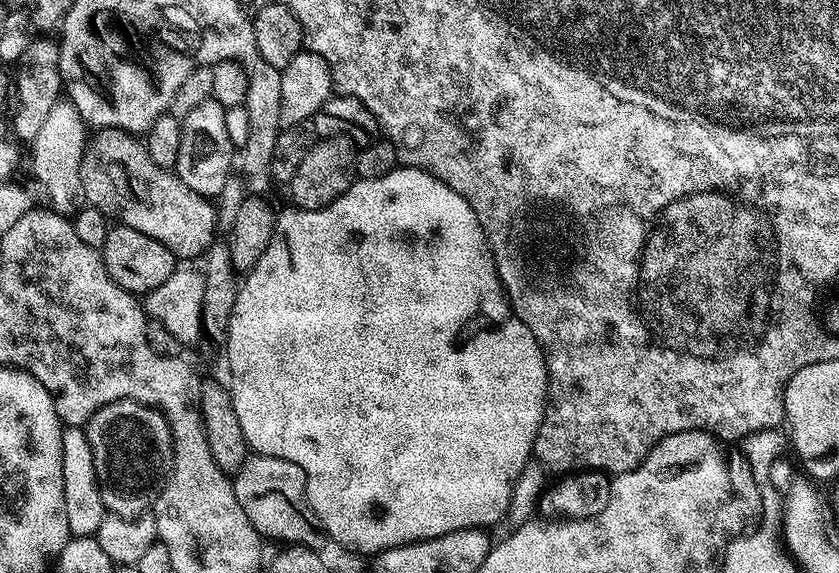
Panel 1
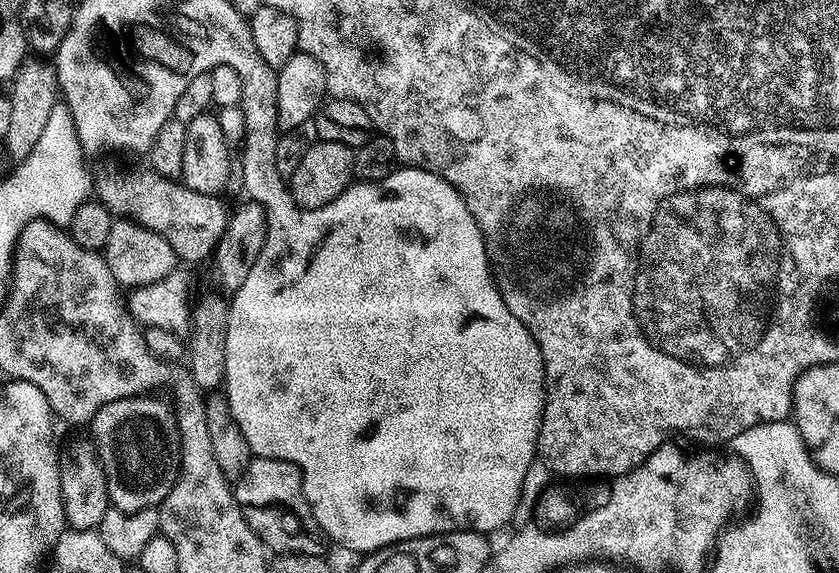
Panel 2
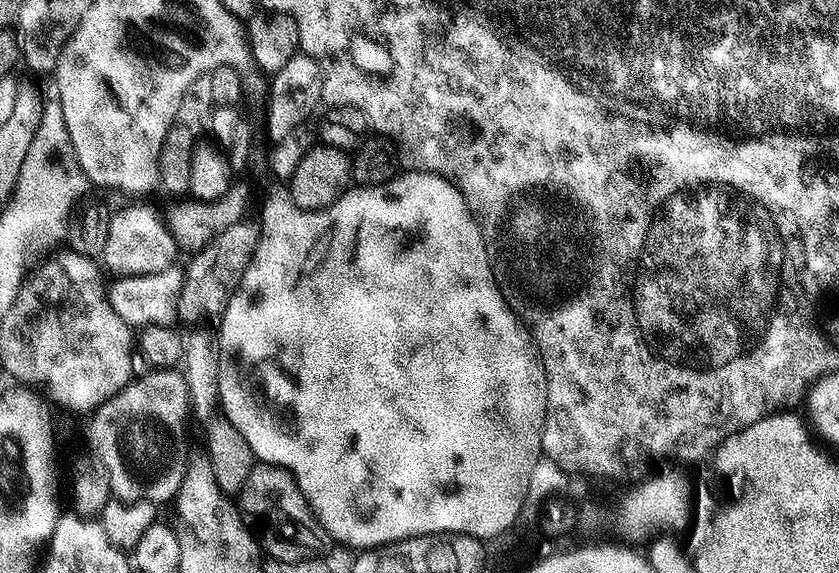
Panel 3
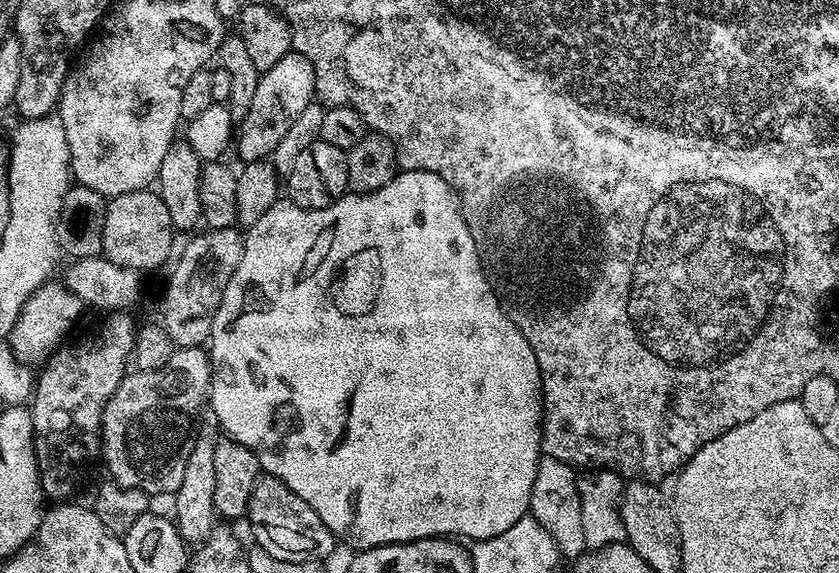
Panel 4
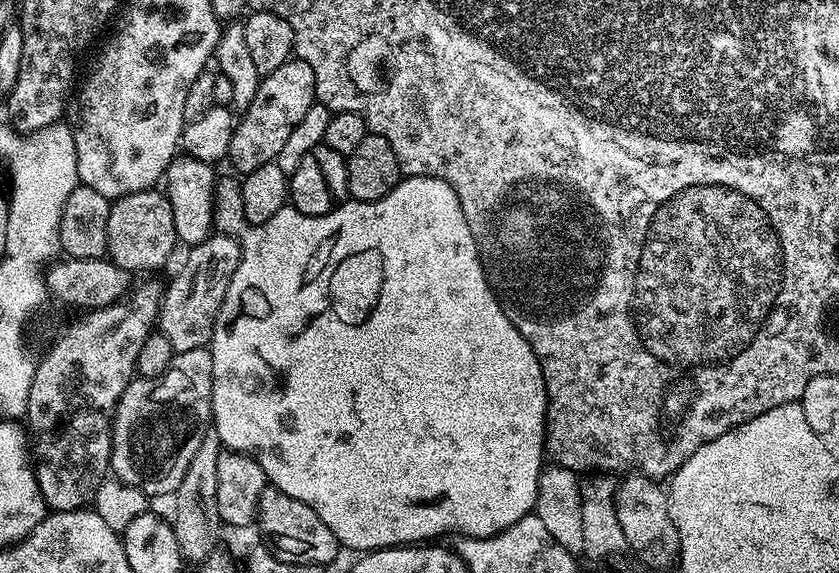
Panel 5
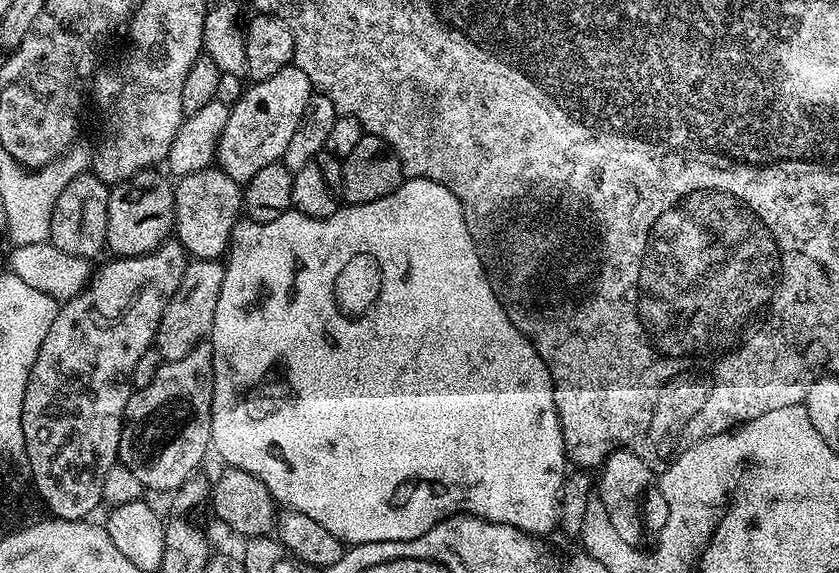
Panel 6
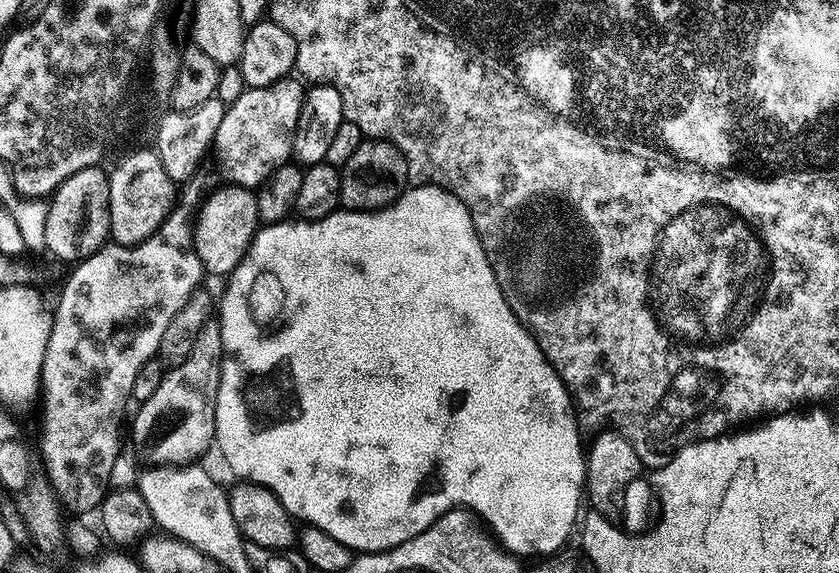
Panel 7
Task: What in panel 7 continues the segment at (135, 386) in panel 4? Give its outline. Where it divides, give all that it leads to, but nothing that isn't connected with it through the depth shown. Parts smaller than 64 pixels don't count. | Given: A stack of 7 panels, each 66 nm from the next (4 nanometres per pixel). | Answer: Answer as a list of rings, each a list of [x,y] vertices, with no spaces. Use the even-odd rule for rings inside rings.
[[[216,318],[207,320],[196,345],[184,360],[165,371],[162,382],[150,398],[139,405],[136,417],[132,420],[132,444],[137,457],[148,466],[183,466],[199,461],[207,448],[213,447],[216,439],[216,395],[222,375],[222,361],[225,359],[220,321]]]

